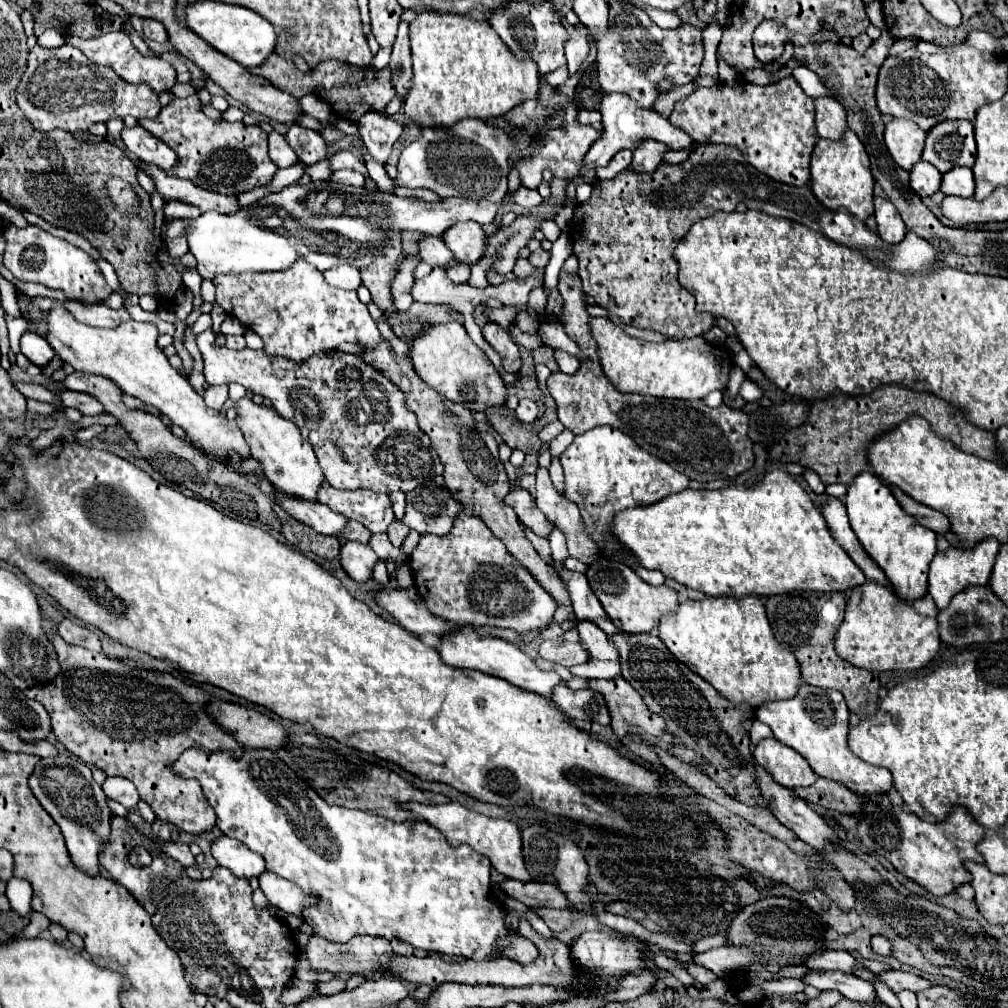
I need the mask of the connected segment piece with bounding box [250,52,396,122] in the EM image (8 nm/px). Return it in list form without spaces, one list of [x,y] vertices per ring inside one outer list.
[[[272,54],[266,64],[258,66],[258,68],[250,68],[252,74],[258,74],[262,78],[266,78],[268,82],[272,82],[278,90],[292,94],[294,98],[302,98],[306,94],[316,94],[318,98],[326,100],[332,108],[332,112],[336,116],[342,116],[350,122],[358,122],[366,112],[378,112],[380,116],[386,116],[386,106],[388,102],[394,98],[396,90],[392,86],[392,70],[390,66],[376,70],[372,66],[368,68],[358,68],[340,60],[326,60],[322,64],[318,64],[316,68],[312,68],[310,72],[300,72],[292,60],[280,56],[280,54]]]

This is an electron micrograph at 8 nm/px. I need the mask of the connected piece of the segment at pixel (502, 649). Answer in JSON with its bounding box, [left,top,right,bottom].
[438,632,562,698]

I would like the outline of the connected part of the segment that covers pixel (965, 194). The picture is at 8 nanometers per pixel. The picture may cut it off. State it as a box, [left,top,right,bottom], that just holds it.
[942,168,974,198]

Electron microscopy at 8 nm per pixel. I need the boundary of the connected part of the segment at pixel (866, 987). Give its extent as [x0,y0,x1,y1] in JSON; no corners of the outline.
[804,972,880,1004]

